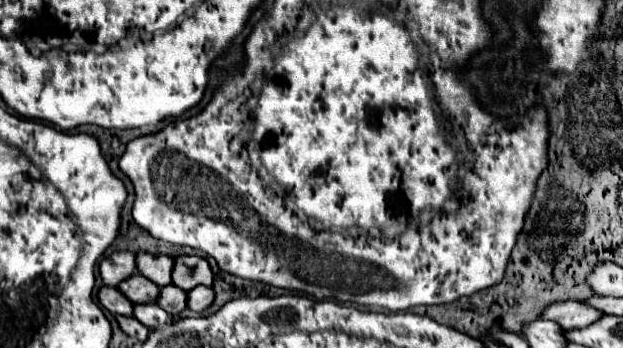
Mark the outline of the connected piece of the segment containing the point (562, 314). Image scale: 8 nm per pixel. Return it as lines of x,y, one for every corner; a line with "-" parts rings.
565,301
565,303
553,303
553,307
549,307
549,311
545,311
543,319
553,319
563,329
577,329
577,327
587,327
589,323
595,323
603,315
605,313
601,313
595,307
589,307
587,303

